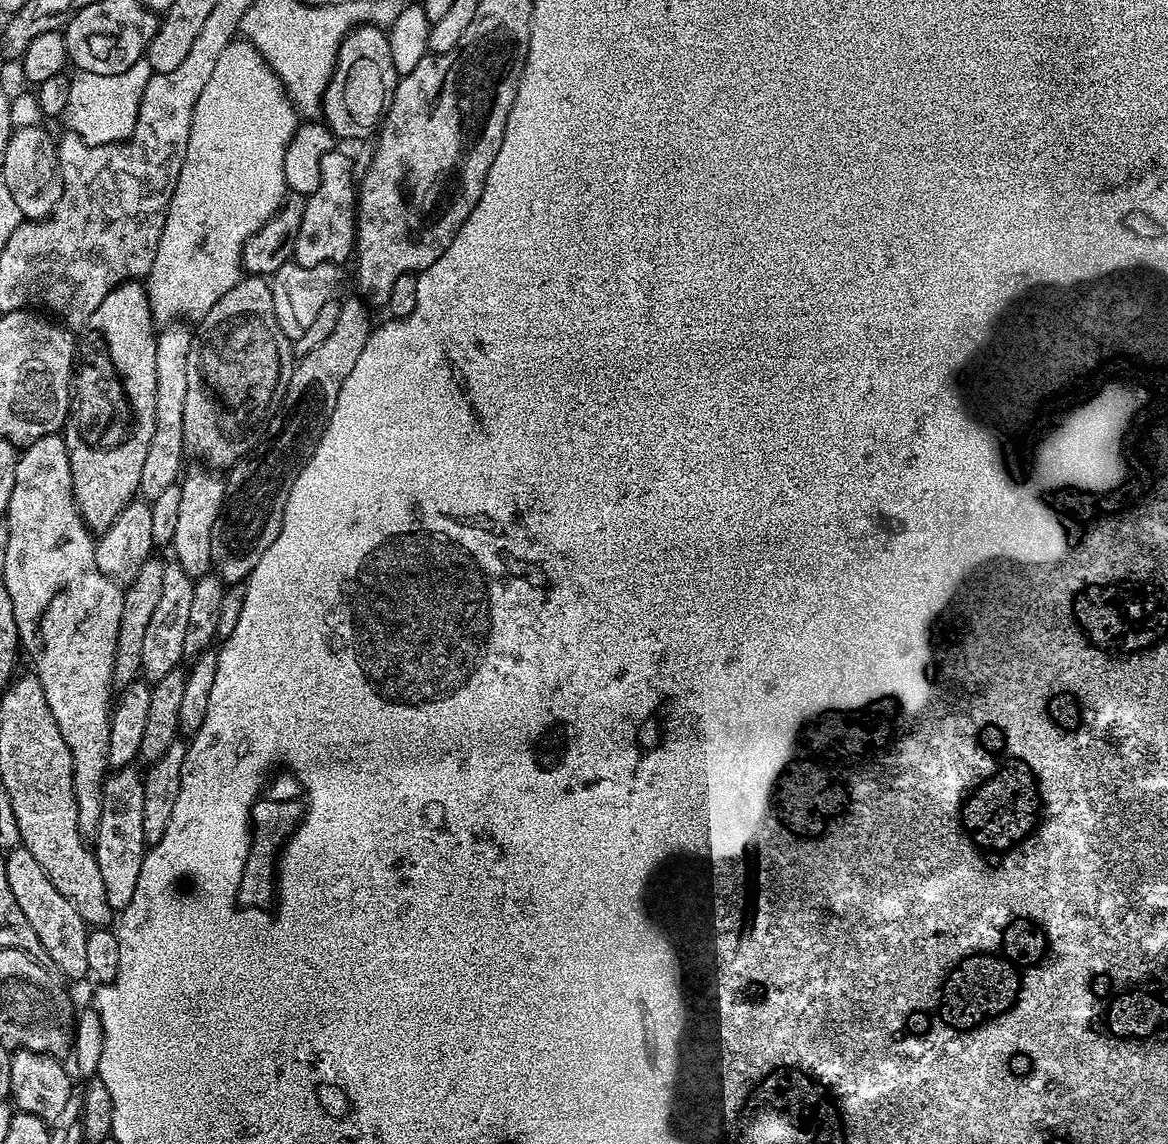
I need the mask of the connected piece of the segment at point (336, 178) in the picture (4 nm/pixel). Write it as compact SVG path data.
M333 150L322 157L322 178L318 178L318 190L314 190L305 202L305 213L301 226L293 240L291 255L302 258L306 266L318 266L341 262L352 252L356 244L356 200L358 201L358 168L352 165L352 160L341 150Z

